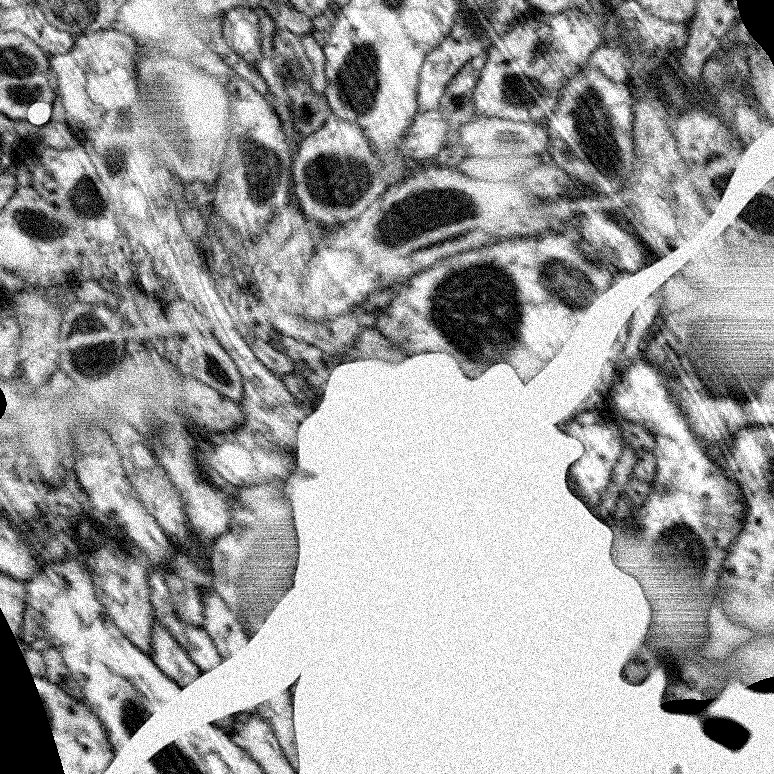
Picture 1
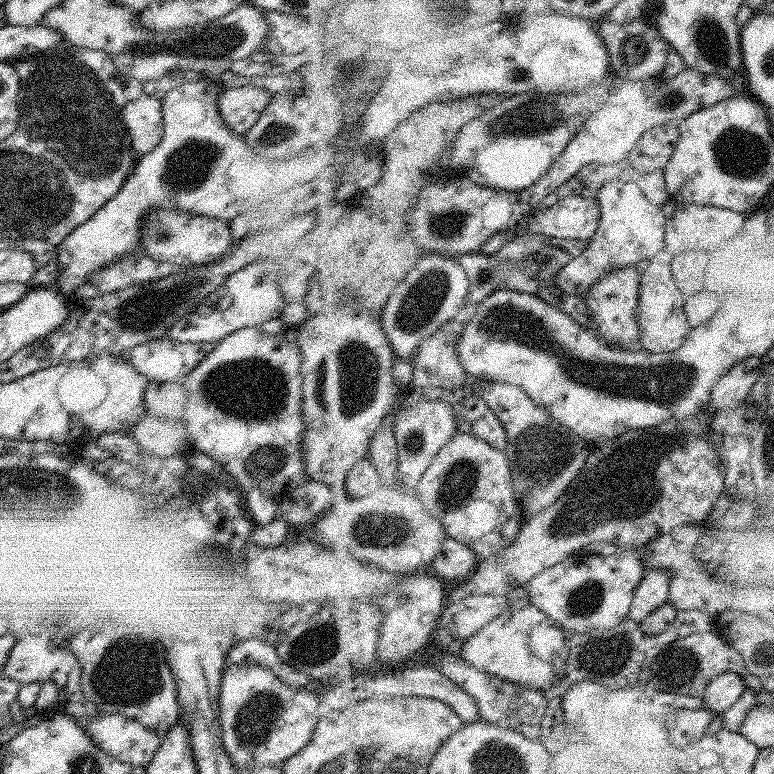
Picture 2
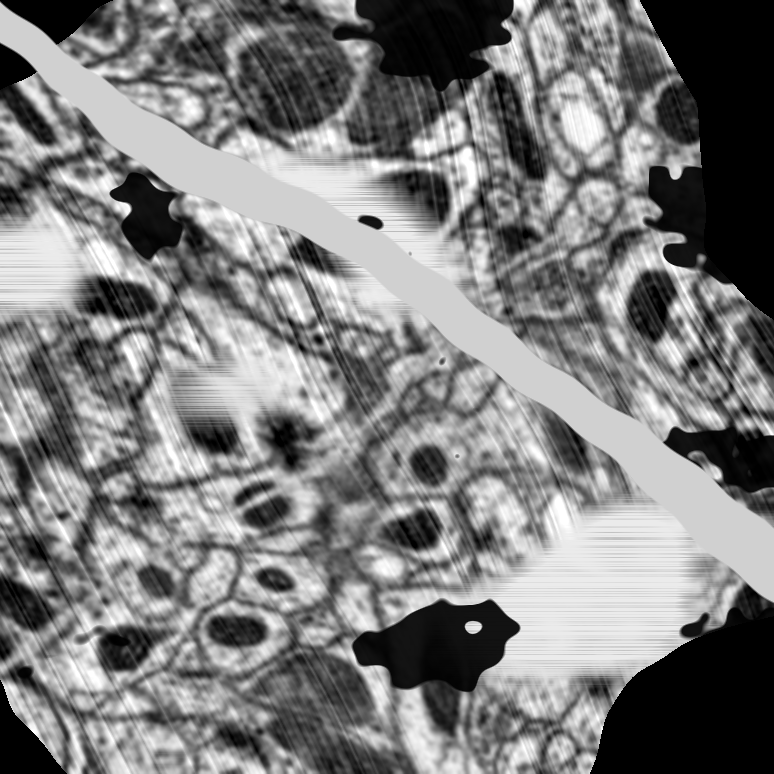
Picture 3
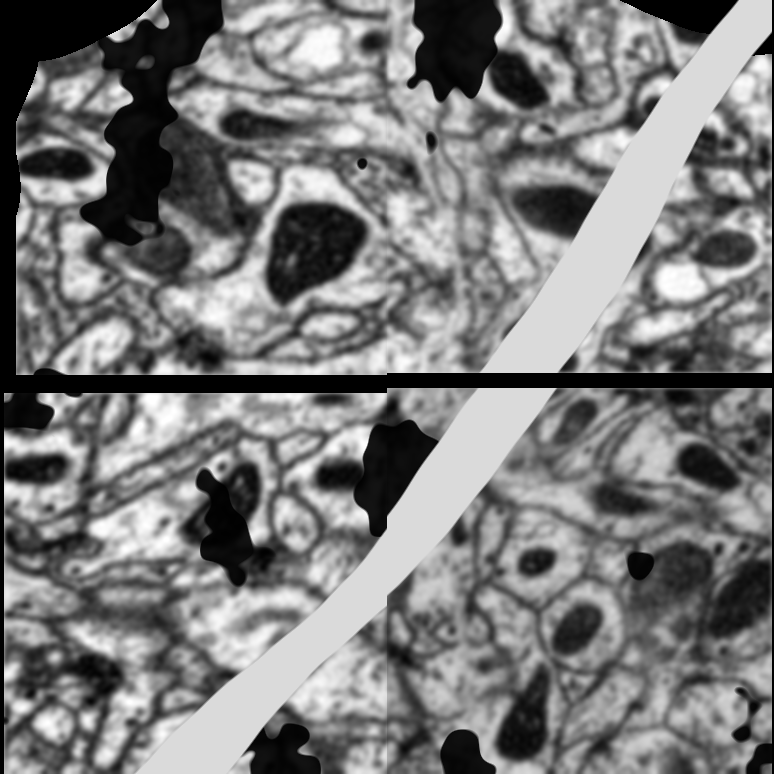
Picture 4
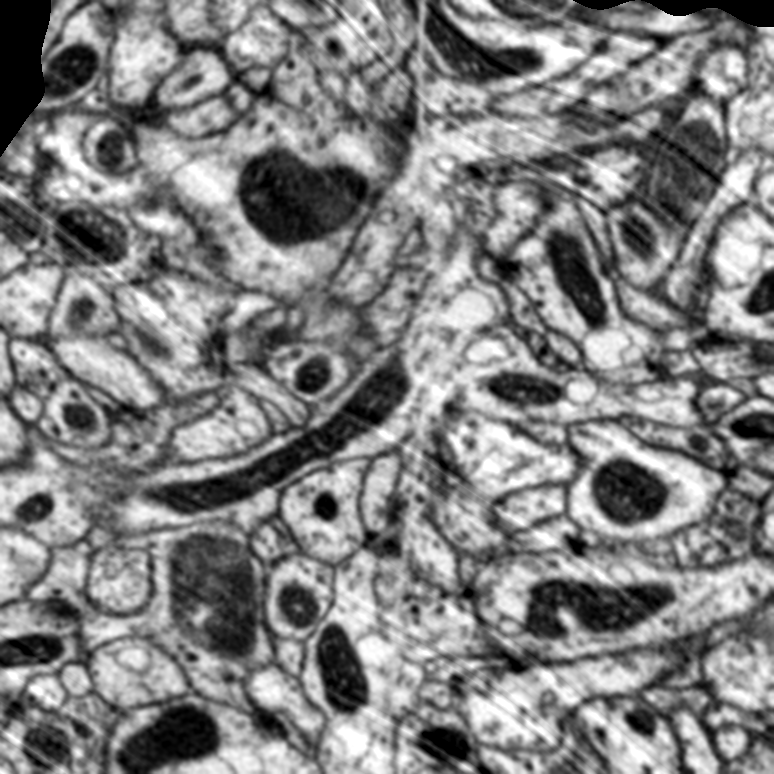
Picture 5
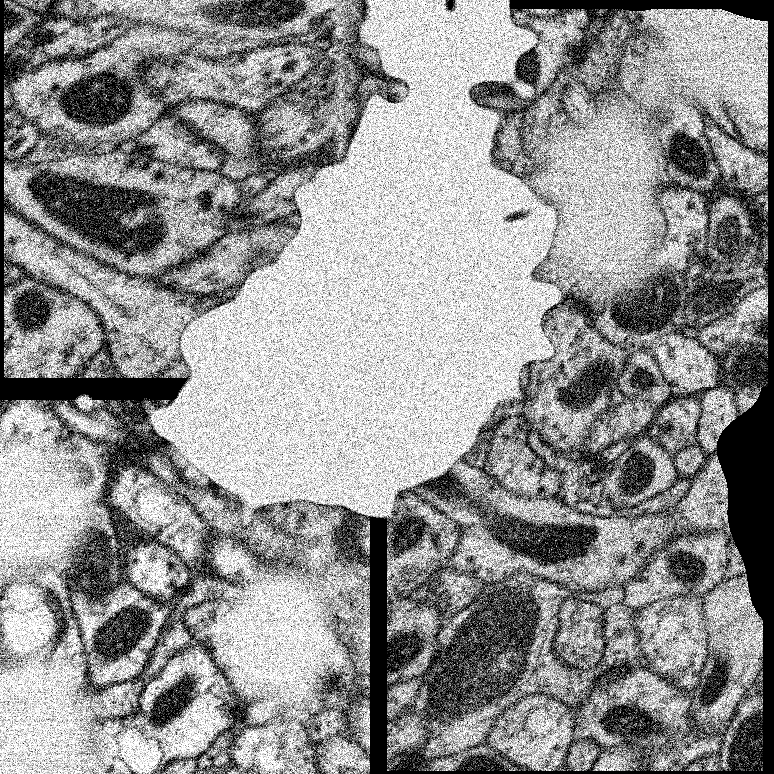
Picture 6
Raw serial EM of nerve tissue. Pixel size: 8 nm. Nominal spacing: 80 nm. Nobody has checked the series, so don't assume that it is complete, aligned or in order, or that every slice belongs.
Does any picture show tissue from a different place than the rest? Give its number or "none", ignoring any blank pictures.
none

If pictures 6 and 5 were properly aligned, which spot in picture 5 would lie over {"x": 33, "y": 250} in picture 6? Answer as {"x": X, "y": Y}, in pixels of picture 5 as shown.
{"x": 647, "y": 666}

